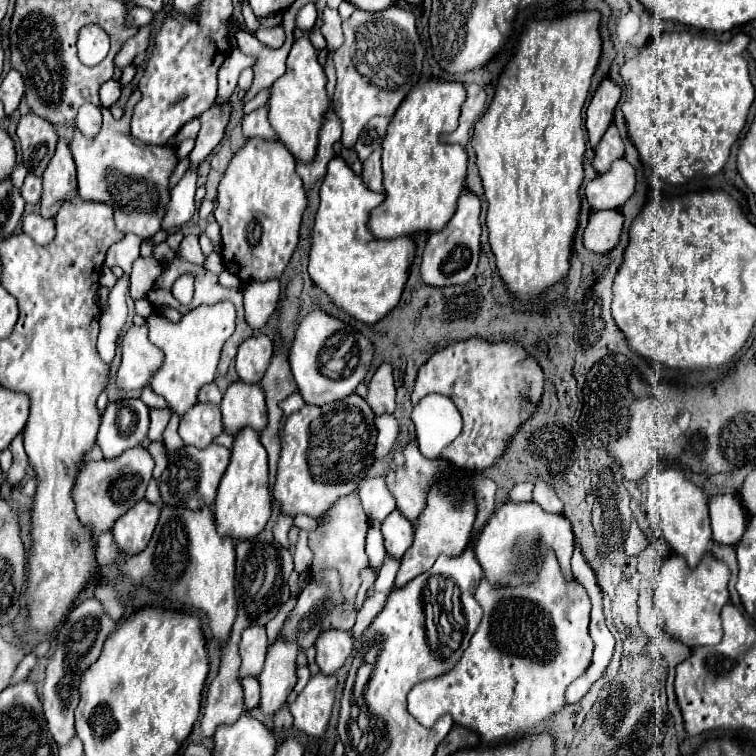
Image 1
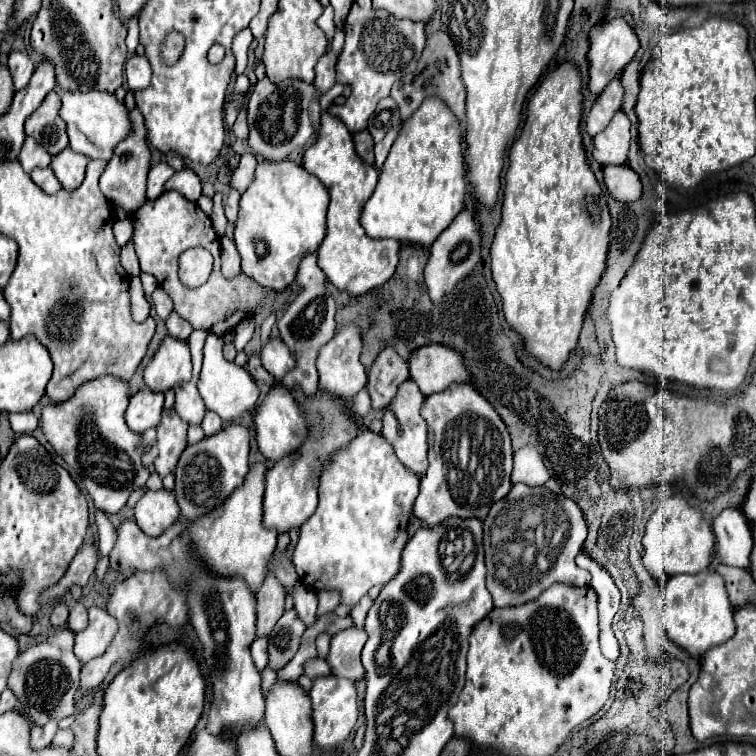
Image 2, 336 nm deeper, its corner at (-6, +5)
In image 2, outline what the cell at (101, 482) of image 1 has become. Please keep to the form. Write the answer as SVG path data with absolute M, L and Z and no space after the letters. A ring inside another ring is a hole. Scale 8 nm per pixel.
M101 376L87 384L81 384L75 390L75 396L71 396L71 400L65 400L59 404L49 402L41 410L39 428L43 430L45 438L57 450L57 454L69 464L69 468L75 474L79 474L83 486L87 488L87 492L91 494L93 502L95 502L95 506L107 514L119 512L127 504L129 494L137 486L145 486L145 482L149 478L149 472L143 466L143 456L137 452L137 442L141 436L137 432L129 430L127 422L125 422L127 404L129 404L129 380L117 380L115 376Z

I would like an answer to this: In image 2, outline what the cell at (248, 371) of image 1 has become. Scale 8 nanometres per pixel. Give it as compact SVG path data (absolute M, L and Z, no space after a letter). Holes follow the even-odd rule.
M271 338L263 346L261 362L263 362L263 368L275 378L277 384L295 366L295 358L291 356L291 350L283 344L281 338Z

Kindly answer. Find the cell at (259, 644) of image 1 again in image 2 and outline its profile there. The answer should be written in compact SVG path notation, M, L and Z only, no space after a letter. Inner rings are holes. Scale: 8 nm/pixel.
M267 574L257 592L257 636L269 636L275 622L283 616L285 588L273 574Z

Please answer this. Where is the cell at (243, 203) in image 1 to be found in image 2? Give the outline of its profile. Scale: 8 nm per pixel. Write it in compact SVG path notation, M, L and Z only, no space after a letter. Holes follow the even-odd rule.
M291 160L283 162L261 162L255 170L253 184L241 196L239 220L235 224L235 246L241 254L243 274L253 278L257 284L283 292L297 276L303 256L315 252L325 238L325 214L327 214L327 190L313 174L309 174L301 164Z

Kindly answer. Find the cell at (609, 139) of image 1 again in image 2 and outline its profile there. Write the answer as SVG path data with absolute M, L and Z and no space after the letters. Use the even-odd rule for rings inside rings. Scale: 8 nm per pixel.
M619 78L611 80L611 84L607 84L607 88L597 96L591 112L587 114L587 120L585 120L585 128L591 136L599 134L607 124L609 120L613 118L613 114L621 108L623 104L623 86L619 82Z

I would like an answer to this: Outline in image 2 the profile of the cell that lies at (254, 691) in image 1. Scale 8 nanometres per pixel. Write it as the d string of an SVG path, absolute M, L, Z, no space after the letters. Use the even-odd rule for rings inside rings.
M257 638L251 644L251 656L255 660L257 670L263 670L267 666L267 638Z

